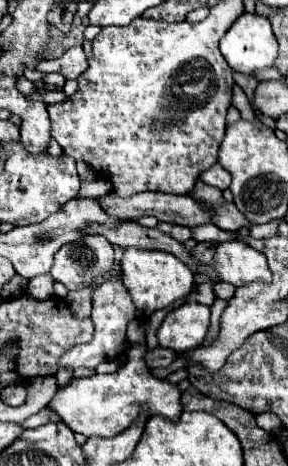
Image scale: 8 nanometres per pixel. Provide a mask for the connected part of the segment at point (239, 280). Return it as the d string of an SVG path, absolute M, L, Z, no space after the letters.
M238 239L218 243L212 261L214 269L220 275L220 281L232 283L236 287L254 281L270 283L270 269L266 257Z

